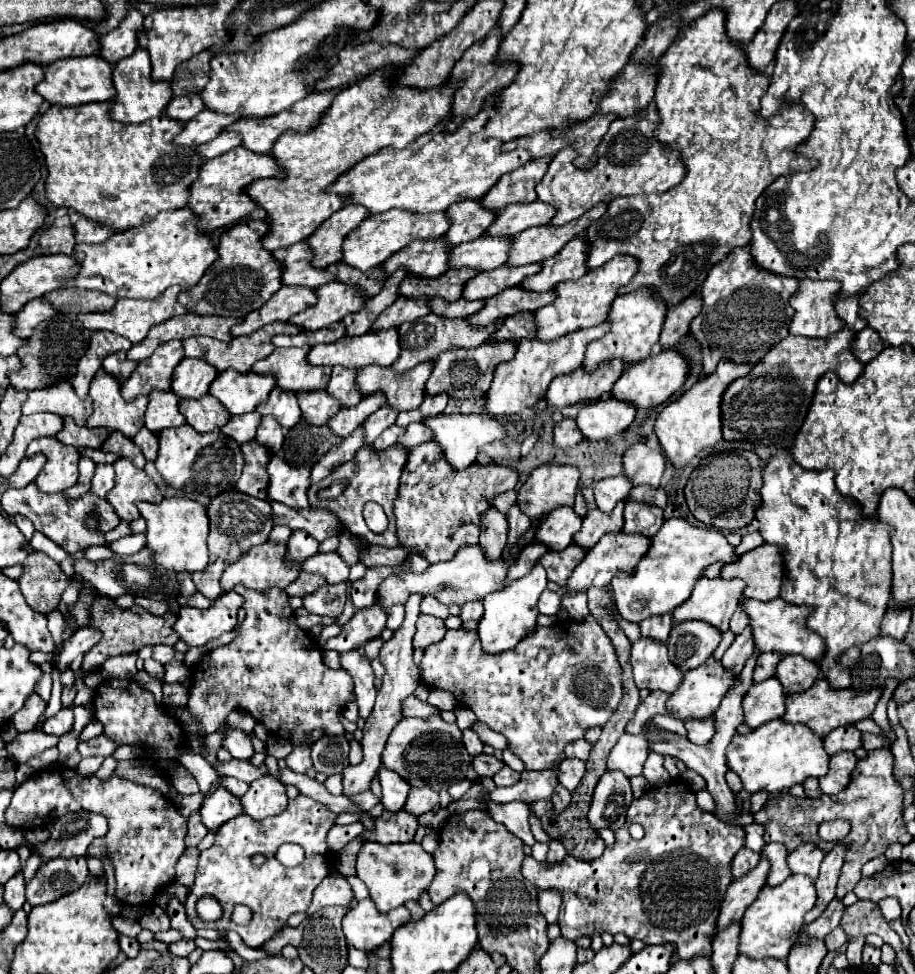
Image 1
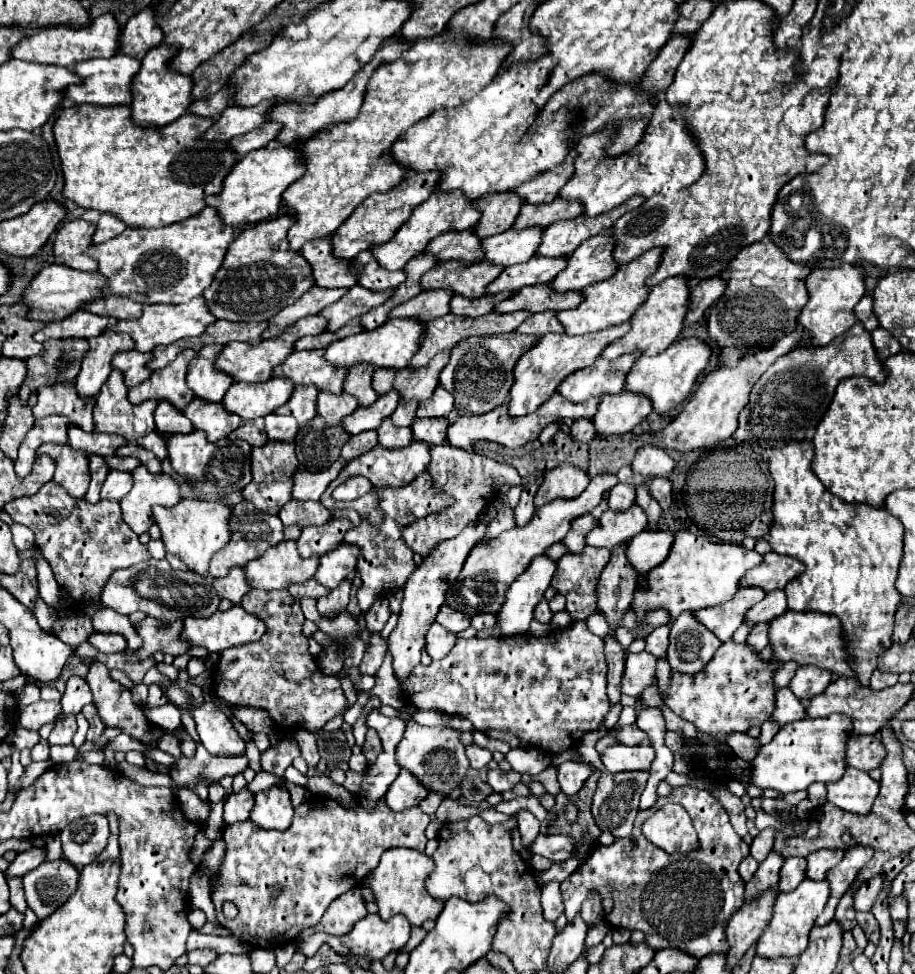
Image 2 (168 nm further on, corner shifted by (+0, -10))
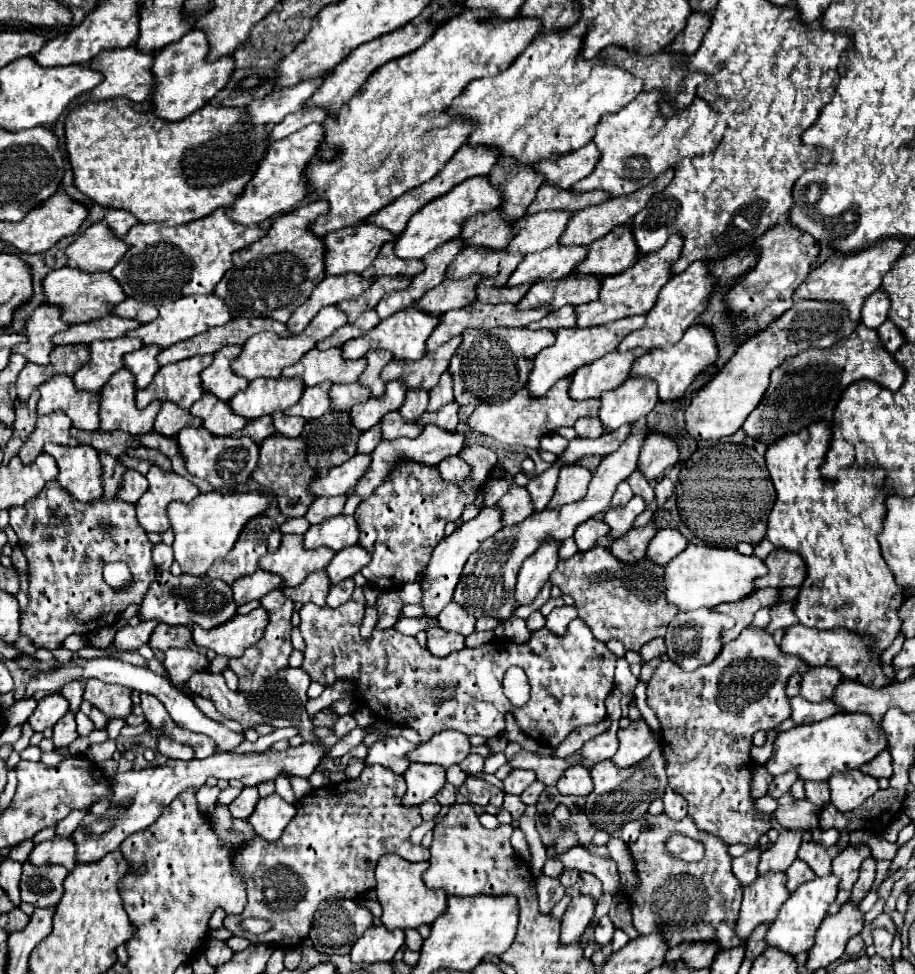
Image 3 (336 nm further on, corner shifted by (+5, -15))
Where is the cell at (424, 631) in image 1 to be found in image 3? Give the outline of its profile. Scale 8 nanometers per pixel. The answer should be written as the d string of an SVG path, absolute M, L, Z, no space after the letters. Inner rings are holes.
M434 627L434 629L428 629L428 649L432 655L436 657L446 657L454 651L460 651L466 647L464 643L464 635L458 635L458 633L448 633L440 627Z

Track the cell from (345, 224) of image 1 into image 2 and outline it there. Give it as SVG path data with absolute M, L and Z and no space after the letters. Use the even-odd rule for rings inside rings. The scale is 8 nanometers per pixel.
M413 174L401 180L393 190L385 194L381 192L371 194L331 236L333 256L339 260L349 260L355 258L355 254L359 254L361 250L367 250L371 242L385 242L387 238L393 238L399 226L411 216L413 208L419 206L423 200L427 200L427 196L431 196L431 182L435 182L435 174Z

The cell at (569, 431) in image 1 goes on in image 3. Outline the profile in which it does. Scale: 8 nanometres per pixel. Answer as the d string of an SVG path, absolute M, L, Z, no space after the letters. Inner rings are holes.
M584 417L584 419L578 419L578 423L574 425L576 433L580 437L600 437L606 429L602 427L602 421L598 417Z

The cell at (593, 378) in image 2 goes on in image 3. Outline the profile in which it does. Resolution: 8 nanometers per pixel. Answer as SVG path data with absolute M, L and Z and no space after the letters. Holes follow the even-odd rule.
M642 347L626 351L626 353L610 351L606 353L606 357L580 367L572 375L570 397L576 401L598 399L604 391L616 389L628 379L632 363L644 353L648 353L648 349L642 349Z

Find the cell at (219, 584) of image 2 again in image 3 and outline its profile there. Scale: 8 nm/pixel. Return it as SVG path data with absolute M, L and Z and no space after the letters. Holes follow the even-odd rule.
M258 569L254 575L248 575L246 579L238 579L238 583L232 585L234 591L234 601L238 605L244 605L248 601L254 599L262 599L266 593L280 589L282 587L282 577L280 575L272 575L270 571L262 571Z

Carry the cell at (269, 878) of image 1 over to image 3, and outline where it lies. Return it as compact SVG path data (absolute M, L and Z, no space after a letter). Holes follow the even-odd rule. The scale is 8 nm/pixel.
M366 765L358 779L352 779L352 781L348 779L338 785L330 783L330 791L326 793L316 791L302 797L296 803L298 815L290 821L290 825L286 827L286 831L278 841L270 843L270 841L264 841L262 837L256 837L246 847L242 847L234 857L234 871L248 883L248 905L242 915L224 919L224 927L230 929L234 935L244 935L252 943L274 943L282 949L294 947L308 937L312 915L320 905L320 901L332 895L354 899L376 887L374 869L378 859L384 853L396 853L402 859L408 859L412 863L428 861L430 859L428 849L422 845L410 843L410 833L414 827L422 825L422 817L418 807L402 805L404 793L406 793L406 783L402 775L386 771L384 767L378 767L378 765ZM248 917L268 919L272 921L274 927L264 935L252 935L242 929L242 921Z

